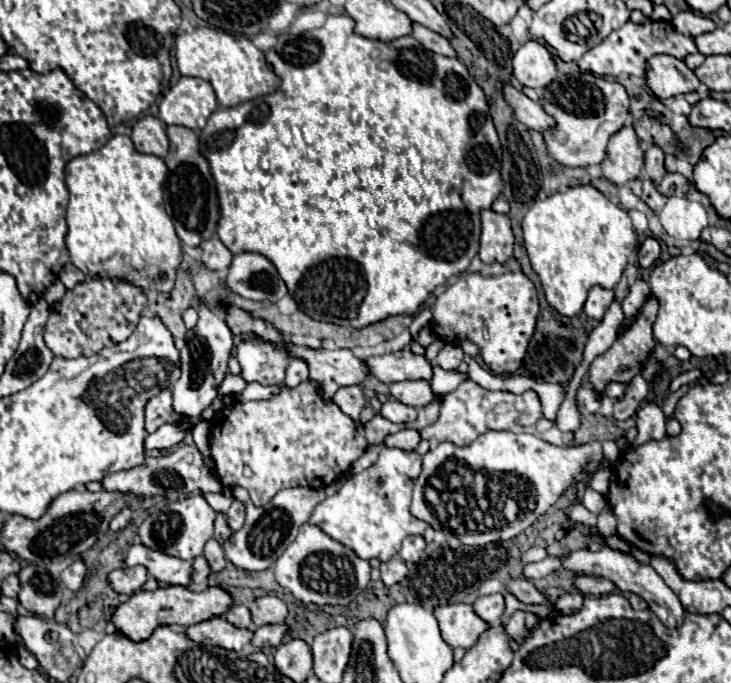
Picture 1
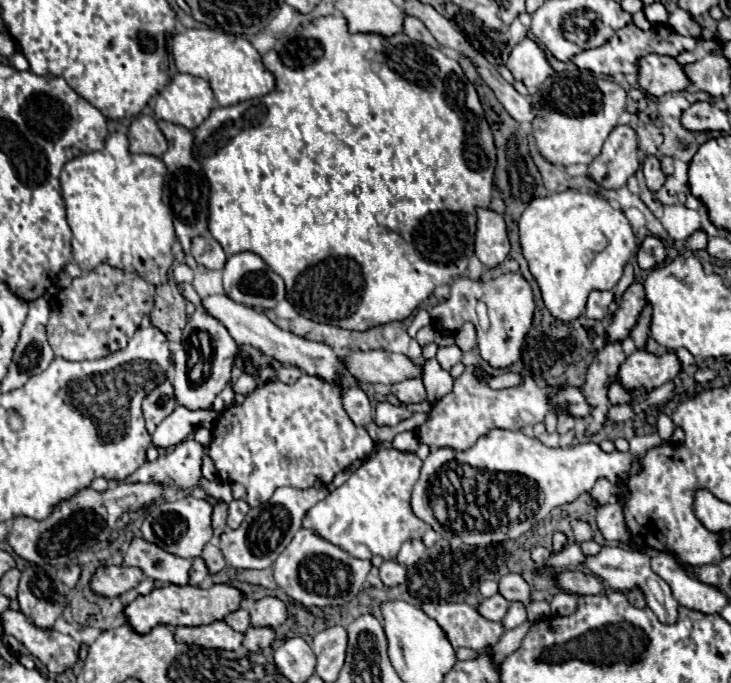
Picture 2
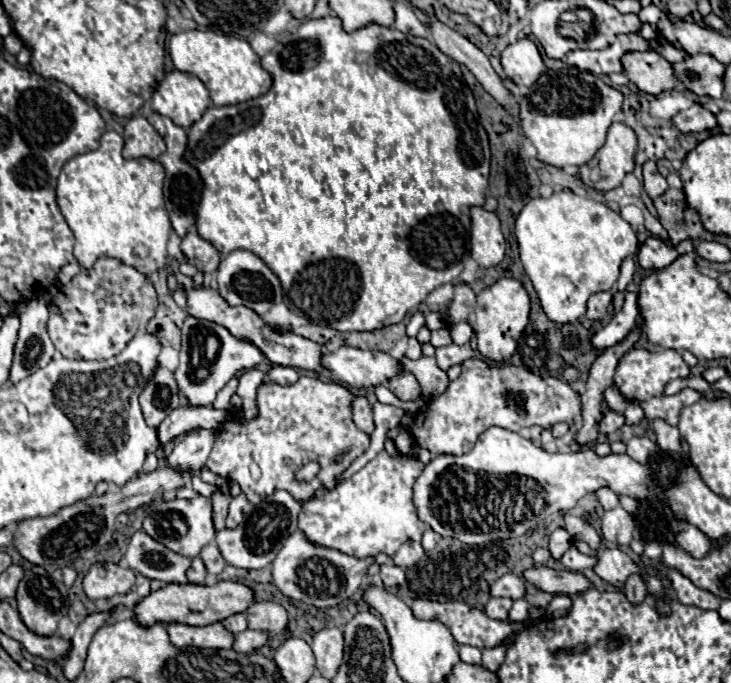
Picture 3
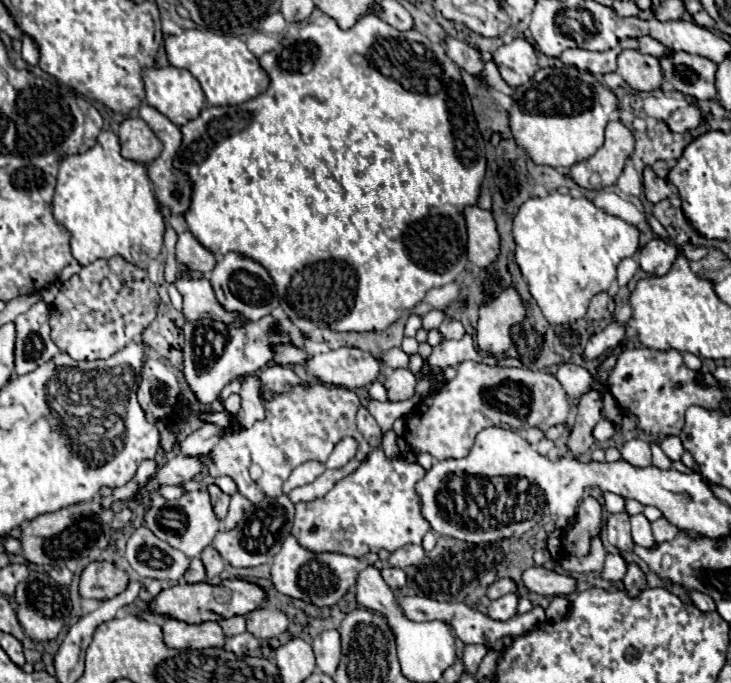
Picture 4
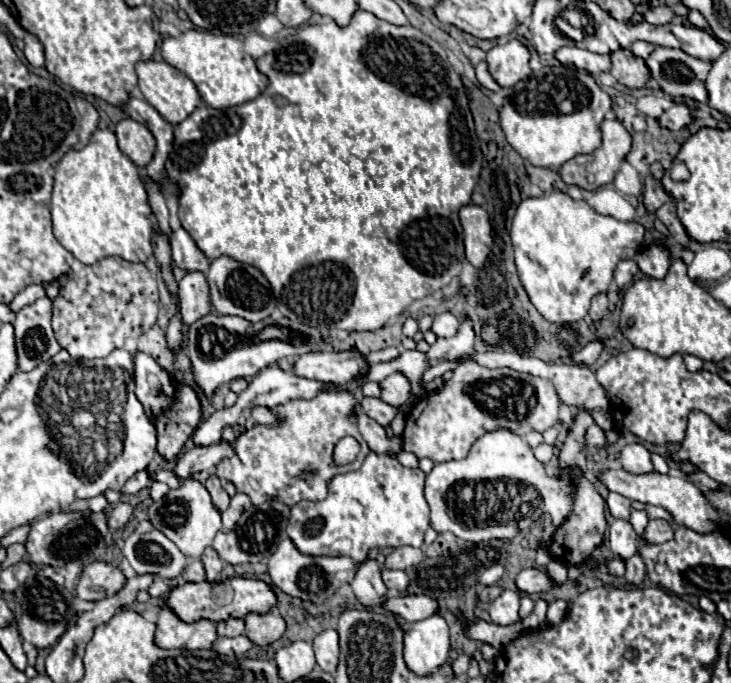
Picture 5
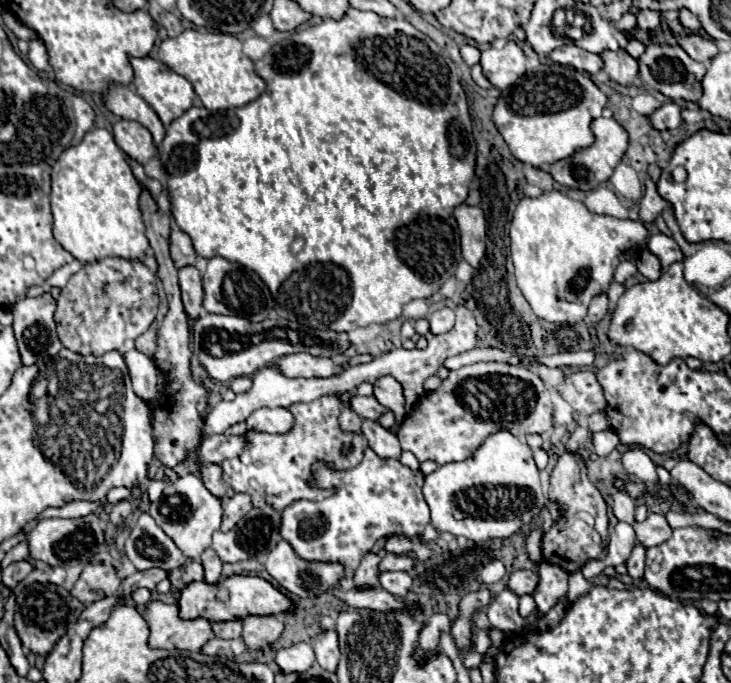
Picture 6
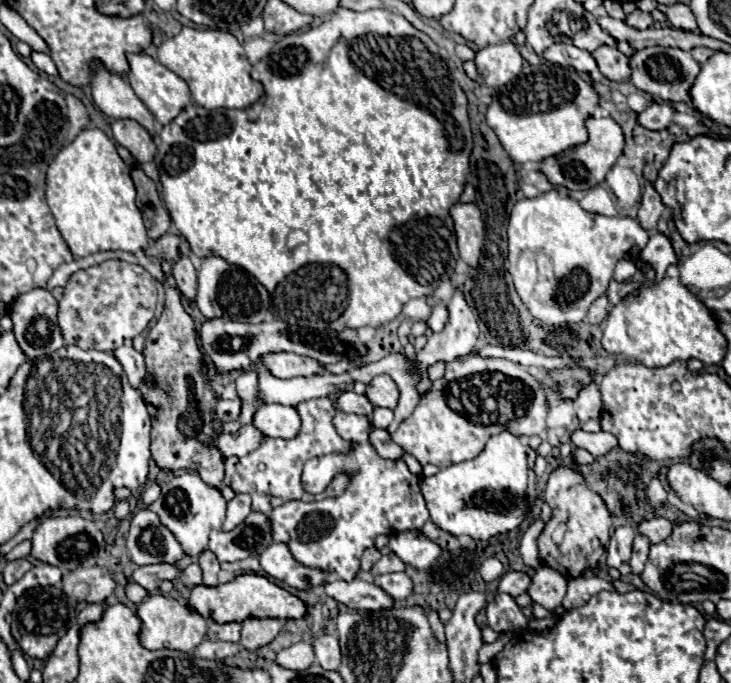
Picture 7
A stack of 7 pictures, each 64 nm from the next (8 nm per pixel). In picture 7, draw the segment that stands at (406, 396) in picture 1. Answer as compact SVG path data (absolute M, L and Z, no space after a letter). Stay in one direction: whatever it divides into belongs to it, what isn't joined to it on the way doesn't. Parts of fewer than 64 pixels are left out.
M380 374L380 376L376 376L376 380L372 380L372 382L368 384L366 396L372 400L372 404L394 410L394 408L398 406L400 392L398 392L398 388L396 388L396 382L394 382L390 376Z

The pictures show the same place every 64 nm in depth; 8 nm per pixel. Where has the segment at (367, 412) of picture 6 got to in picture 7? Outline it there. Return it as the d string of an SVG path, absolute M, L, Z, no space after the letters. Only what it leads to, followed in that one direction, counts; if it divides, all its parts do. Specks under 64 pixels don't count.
M344 392L342 396L338 396L336 406L344 412L352 412L352 414L364 414L368 418L372 418L374 406L366 396L358 396L356 392Z

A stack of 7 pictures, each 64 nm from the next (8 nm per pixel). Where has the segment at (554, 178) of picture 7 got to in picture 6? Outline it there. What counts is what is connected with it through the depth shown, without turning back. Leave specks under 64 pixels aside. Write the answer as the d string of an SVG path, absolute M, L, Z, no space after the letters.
M596 118L592 122L592 132L596 136L596 144L592 144L592 148L584 148L576 152L576 156L570 156L568 160L560 160L560 164L552 164L548 172L556 182L568 188L592 190L610 180L616 164L622 160L624 152L628 150L628 132L614 118Z

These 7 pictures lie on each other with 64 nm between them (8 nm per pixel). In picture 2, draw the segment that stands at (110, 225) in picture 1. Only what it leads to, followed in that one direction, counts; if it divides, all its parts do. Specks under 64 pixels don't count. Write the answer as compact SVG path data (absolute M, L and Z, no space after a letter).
M114 132L108 136L102 150L72 158L62 168L60 184L66 202L68 226L72 230L72 256L84 272L92 272L96 266L106 262L124 272L134 272L154 286L162 286L168 282L168 274L174 264L172 246L176 242L172 212L162 201L167 168L160 158L148 154L132 154L128 146L130 144L126 134Z

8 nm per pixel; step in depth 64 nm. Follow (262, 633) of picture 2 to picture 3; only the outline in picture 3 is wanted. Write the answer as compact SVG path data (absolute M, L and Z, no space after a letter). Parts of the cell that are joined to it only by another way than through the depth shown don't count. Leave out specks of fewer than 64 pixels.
M244 630L236 636L236 644L234 650L236 652L244 652L244 654L252 654L256 650L260 650L264 644L268 642L268 632L262 630Z

